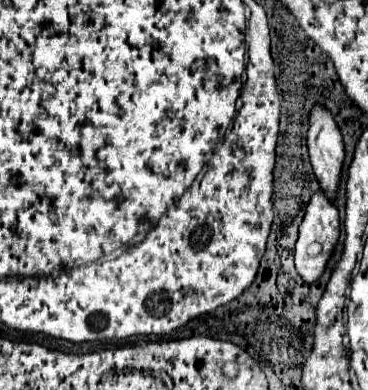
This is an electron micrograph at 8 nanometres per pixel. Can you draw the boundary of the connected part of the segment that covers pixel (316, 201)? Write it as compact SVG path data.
M320 189L318 193L312 195L312 199L306 207L306 215L304 215L304 221L300 223L300 235L296 241L296 269L304 281L314 283L320 279L320 275L324 273L326 261L330 259L332 249L338 241L338 235L340 235L338 209L332 205L328 195L324 195L324 191Z

